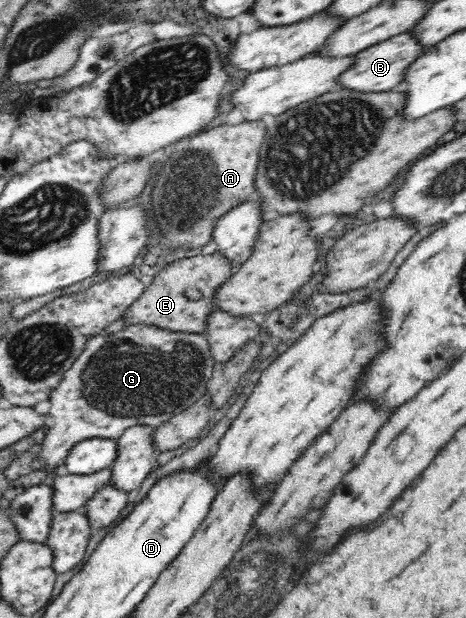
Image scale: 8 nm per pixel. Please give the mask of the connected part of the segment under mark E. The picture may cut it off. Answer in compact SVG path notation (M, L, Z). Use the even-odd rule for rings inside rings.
M221 254L197 255L189 258L182 258L167 264L154 271L153 282L145 288L137 301L134 301L122 314L124 326L134 326L135 324L145 324L147 326L157 326L169 332L183 332L191 334L203 334L205 331L205 321L213 310L211 299L215 297L215 291L219 290L219 285L225 283L234 274L234 268L227 258ZM188 289L197 289L201 293L198 299L188 298L185 293Z

